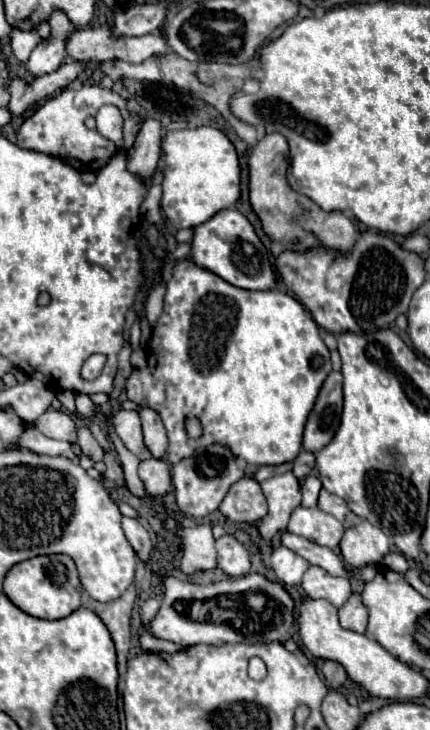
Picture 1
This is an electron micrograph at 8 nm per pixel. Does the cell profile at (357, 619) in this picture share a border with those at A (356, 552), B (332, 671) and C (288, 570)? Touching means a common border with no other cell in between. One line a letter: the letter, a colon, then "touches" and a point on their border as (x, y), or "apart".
A: apart
B: apart
C: apart

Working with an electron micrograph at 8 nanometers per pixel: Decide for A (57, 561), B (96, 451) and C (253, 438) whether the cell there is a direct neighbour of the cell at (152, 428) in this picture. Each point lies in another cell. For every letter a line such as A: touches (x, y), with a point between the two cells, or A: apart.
A: apart
B: apart
C: touches (163, 425)

